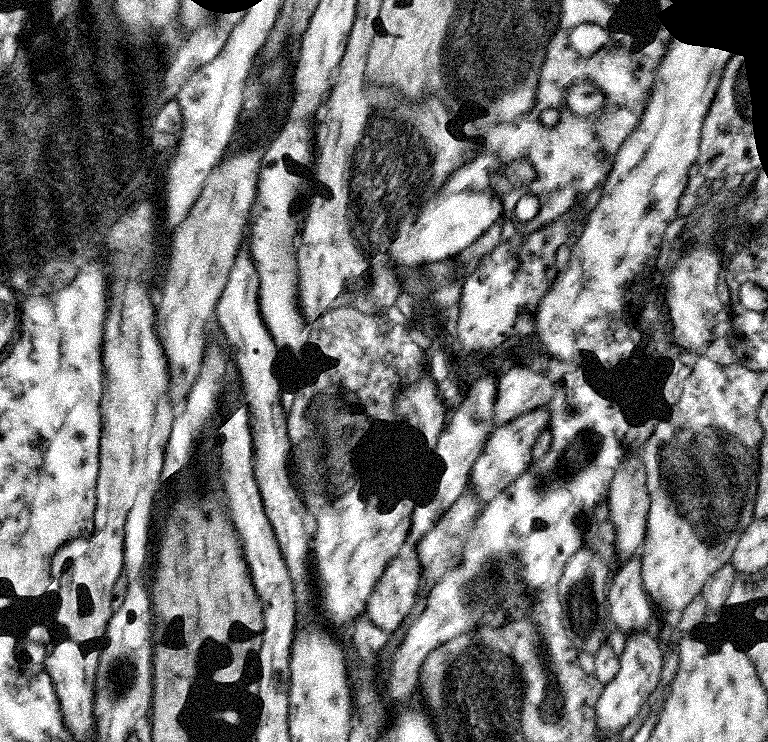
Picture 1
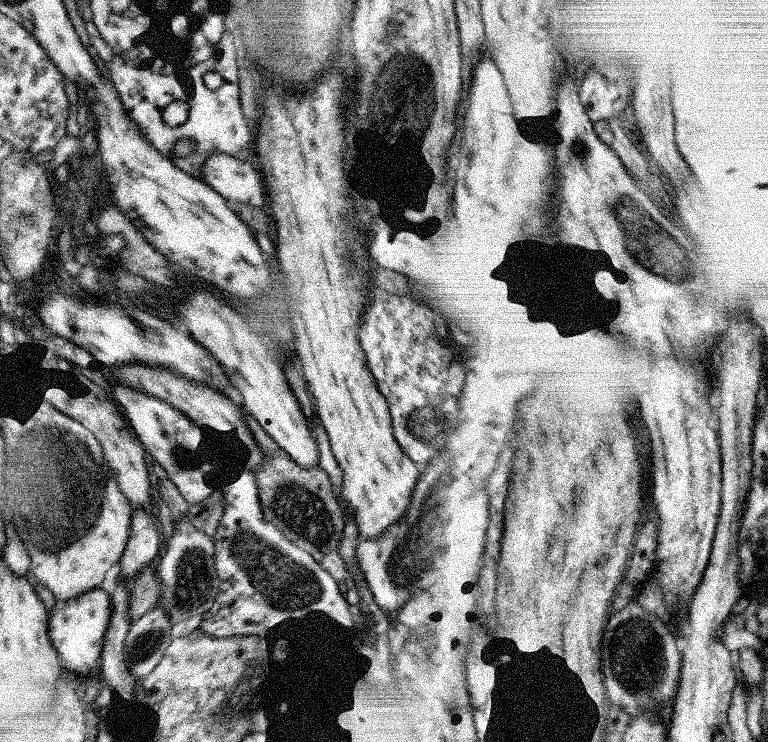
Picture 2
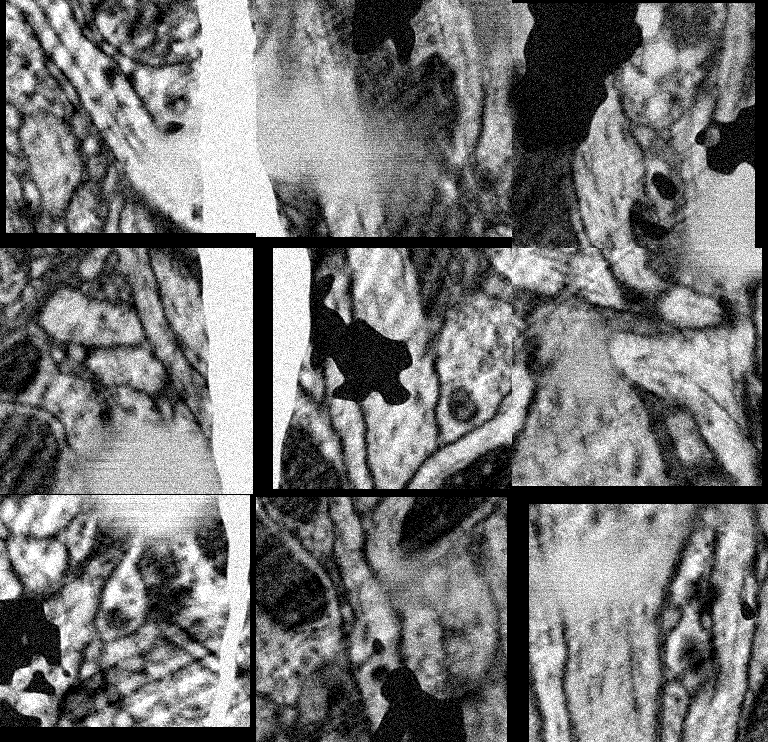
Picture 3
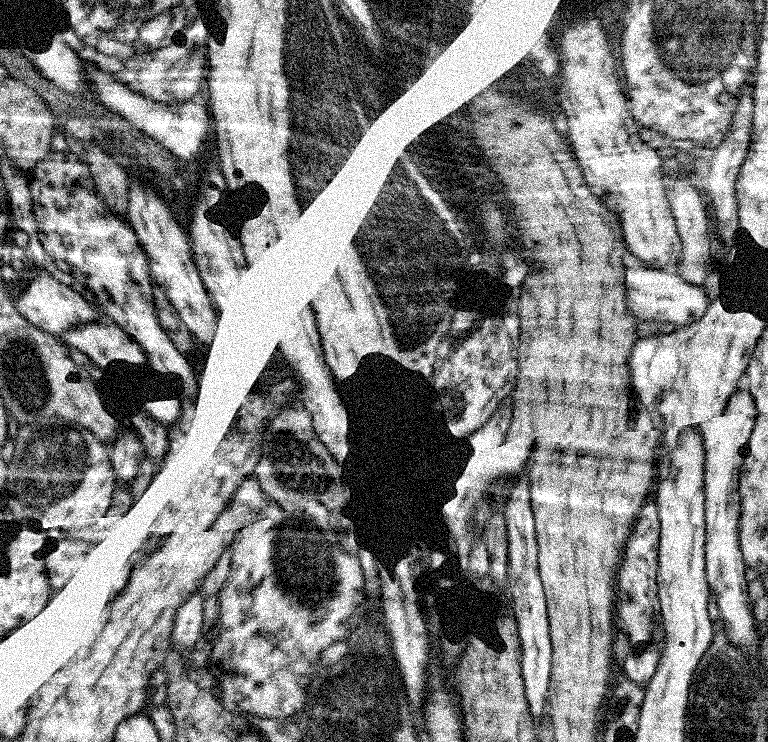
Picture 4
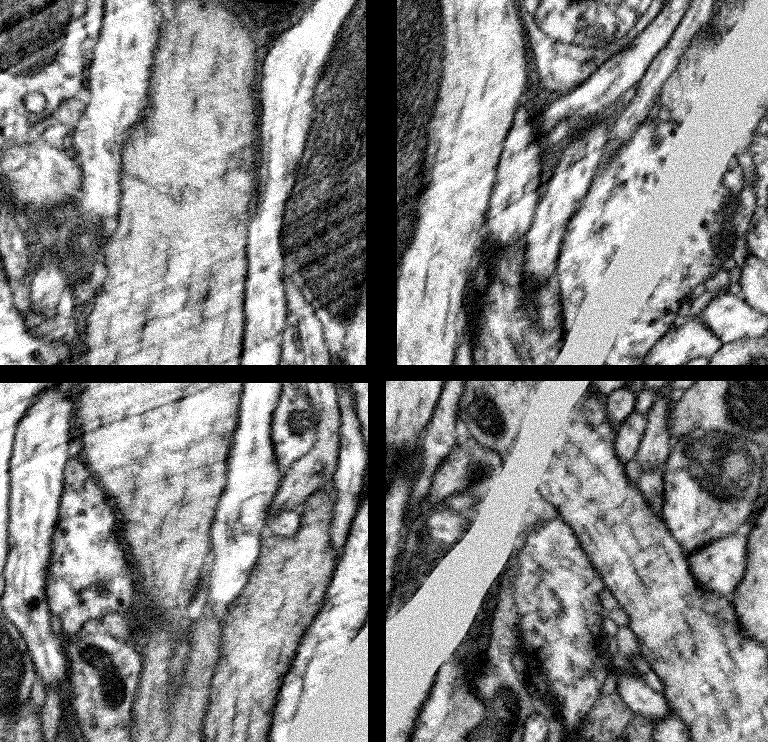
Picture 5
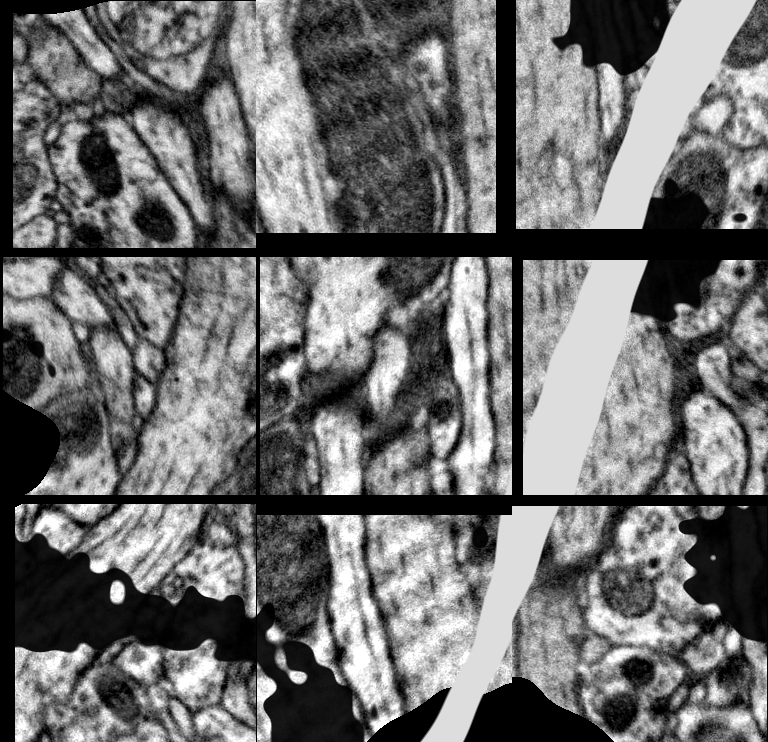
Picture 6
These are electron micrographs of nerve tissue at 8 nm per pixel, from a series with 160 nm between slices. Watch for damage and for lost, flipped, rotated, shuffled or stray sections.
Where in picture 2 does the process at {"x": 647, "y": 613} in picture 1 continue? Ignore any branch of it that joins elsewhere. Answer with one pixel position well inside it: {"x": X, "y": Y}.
{"x": 144, "y": 546}

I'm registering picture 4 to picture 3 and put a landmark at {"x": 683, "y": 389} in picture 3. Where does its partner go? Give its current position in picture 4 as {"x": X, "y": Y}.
{"x": 656, "y": 393}

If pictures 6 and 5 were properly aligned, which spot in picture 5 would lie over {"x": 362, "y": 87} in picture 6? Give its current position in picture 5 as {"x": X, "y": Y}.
{"x": 343, "y": 113}

